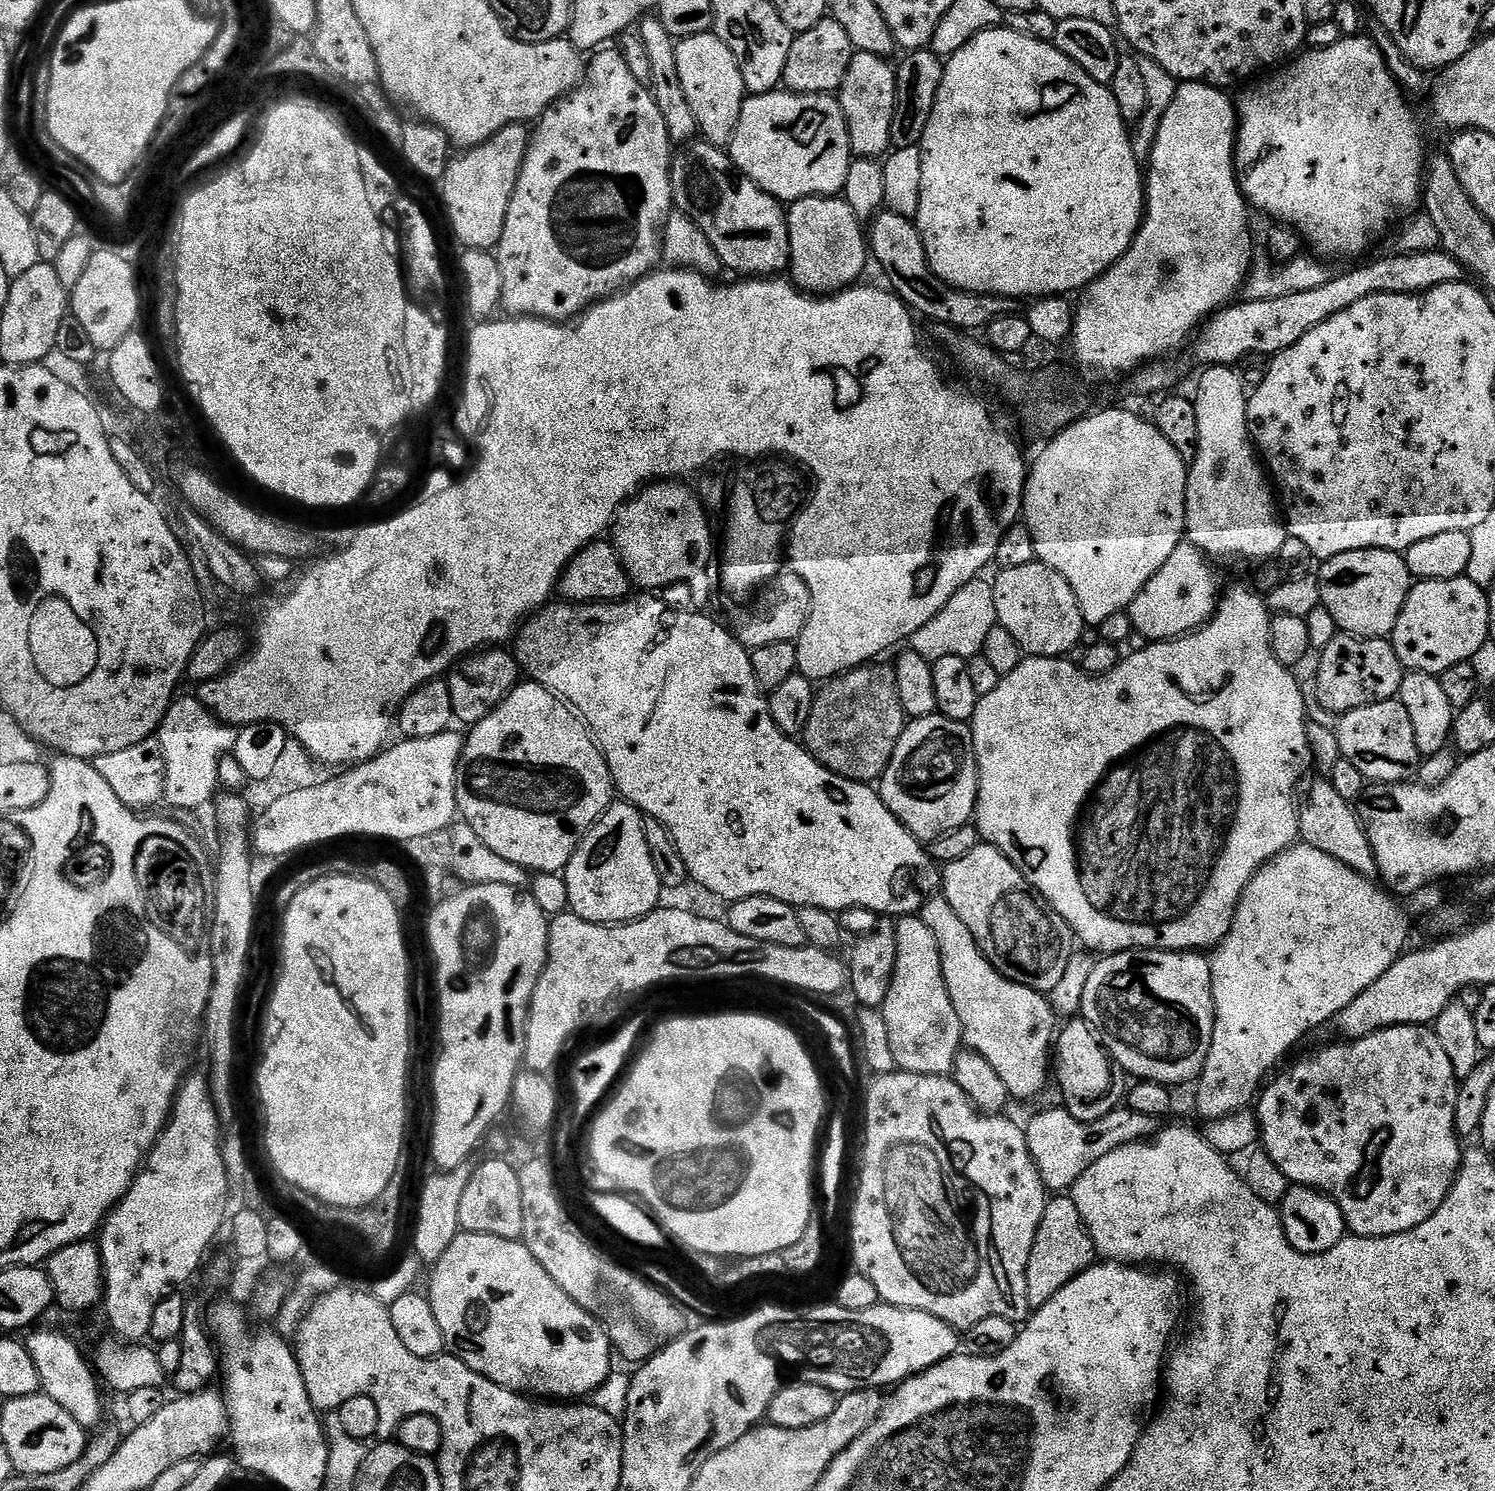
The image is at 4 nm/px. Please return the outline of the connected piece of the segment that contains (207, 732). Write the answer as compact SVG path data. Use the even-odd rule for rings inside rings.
M173 699L158 729L161 756L165 762L162 800L172 808L200 808L217 795L220 788L218 762L223 756L235 753L237 729L213 716L199 699L180 699Z

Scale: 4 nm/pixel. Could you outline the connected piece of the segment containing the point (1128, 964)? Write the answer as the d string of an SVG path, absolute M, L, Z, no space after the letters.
M1133 950L1105 955L1093 963L1090 978L1086 978L1079 1015L1102 1037L1113 1061L1136 1076L1132 1078L1169 1086L1184 1084L1210 1060L1215 1006L1209 957L1196 950Z

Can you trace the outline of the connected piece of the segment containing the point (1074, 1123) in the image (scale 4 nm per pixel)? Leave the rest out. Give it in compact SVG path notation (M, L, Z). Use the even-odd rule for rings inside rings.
M1063 1106L1040 1112L1026 1124L1028 1149L1036 1163L1038 1174L1049 1193L1060 1194L1071 1189L1078 1178L1114 1150L1127 1144L1147 1141L1155 1137L1162 1128L1161 1117L1138 1114L1138 1110L1117 1106L1095 1118L1079 1120L1072 1117Z

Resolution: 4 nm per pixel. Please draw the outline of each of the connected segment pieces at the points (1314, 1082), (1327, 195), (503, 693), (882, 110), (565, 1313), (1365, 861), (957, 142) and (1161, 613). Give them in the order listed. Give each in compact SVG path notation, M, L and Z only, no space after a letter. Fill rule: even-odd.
M1399 1024L1393 1028L1379 1028L1377 1032L1371 1032L1368 1036L1363 1036L1358 1040L1351 1042L1340 1042L1344 1044L1332 1044L1329 1048L1324 1048L1321 1052L1316 1052L1313 1056L1308 1056L1305 1060L1297 1062L1293 1068L1288 1068L1264 1093L1261 1091L1260 1105L1254 1108L1254 1115L1260 1122L1260 1140L1262 1141L1263 1151L1268 1153L1271 1160L1278 1166L1278 1170L1282 1170L1282 1174L1288 1177L1293 1185L1303 1186L1306 1188L1315 1188L1329 1196L1332 1201L1340 1207L1344 1215L1344 1222L1349 1233L1358 1236L1397 1236L1403 1232L1410 1231L1411 1228L1416 1228L1422 1222L1426 1222L1438 1210L1438 1206L1448 1197L1448 1192L1456 1182L1456 1174L1460 1171L1462 1163L1462 1151L1460 1152L1461 1141L1458 1139L1456 1131L1456 1103L1460 1097L1460 1084L1454 1066L1450 1066L1450 1058L1446 1058L1446 1050L1442 1050L1442 1042L1438 1042L1435 1031L1431 1027L1422 1024Z
M1348 34L1339 40L1335 40L1333 44L1327 44L1325 48L1313 48L1305 51L1303 54L1297 55L1287 66L1281 67L1273 80L1264 80L1261 84L1256 84L1244 97L1241 98L1240 104L1238 100L1238 131L1236 134L1236 145L1234 151L1234 159L1236 161L1236 178L1240 181L1240 191L1244 193L1244 199L1253 209L1256 208L1260 212L1265 212L1268 216L1273 216L1273 221L1283 222L1285 225L1294 226L1295 231L1302 237L1305 245L1317 248L1324 256L1352 256L1358 252L1364 251L1368 243L1387 226L1392 220L1392 215L1395 214L1396 208L1408 208L1412 203L1419 201L1422 196L1422 173L1426 168L1426 155L1424 156L1424 140L1420 137L1420 128L1416 125L1416 116L1410 109L1404 105L1405 93L1402 91L1401 85L1397 84L1396 77L1392 71L1386 66L1386 62L1382 58L1382 54L1378 50L1375 40L1364 34Z
M489 646L464 657L447 673L452 715L464 726L482 722L508 697L508 693L521 683L522 669L511 651L503 652L500 646Z
M856 52L838 93L840 109L844 112L844 121L850 134L852 151L860 158L883 157L892 144L892 112L896 108L897 69L893 65L891 68L888 63L883 56Z
M461 1231L460 1235L454 1238L454 1242L450 1242L446 1254L442 1254L442 1258L436 1261L431 1272L432 1281L429 1282L428 1288L426 1287L426 1295L434 1306L434 1318L438 1318L438 1326L442 1326L445 1345L450 1349L451 1355L466 1362L466 1366L470 1366L470 1370L490 1378L490 1382L508 1388L511 1392L531 1394L536 1398L555 1398L560 1402L572 1402L577 1398L591 1397L596 1388L608 1377L608 1373L613 1371L614 1349L605 1325L601 1321L599 1324L592 1317L595 1315L589 1309L571 1300L566 1294L566 1290L562 1290L562 1286L558 1286L558 1282L554 1282L554 1278L550 1278L550 1274L546 1274L546 1270L542 1270L538 1258L534 1258L534 1254L530 1254L530 1250L520 1240L507 1240L486 1234Z
M1331 779L1320 780L1308 792L1308 804L1301 803L1298 808L1300 817L1299 839L1305 844L1330 854L1338 862L1361 874L1376 872L1376 859L1368 841L1368 834L1358 815L1357 809L1338 790L1334 790Z
M1007 26L988 28L978 33L969 44L962 46L962 50L947 57L944 77L932 104L928 124L924 127L924 138L918 145L922 158L922 190L914 223L920 230L919 243L924 249L928 267L947 284L966 292L990 296L1043 298L1072 294L1068 292L1075 288L1087 289L1128 251L1144 219L1146 176L1142 171L1141 157L1134 154L1132 141L1129 125L1118 110L1111 87L1094 82L1094 78L1090 78L1086 70L1079 68L1068 55L1061 52L1055 43L1035 40L1033 36L1015 32Z
M1182 542L1166 558L1162 570L1146 582L1144 589L1134 598L1134 602L1127 608L1127 614L1132 619L1132 627L1137 633L1140 632L1145 636L1148 642L1163 642L1165 640L1174 640L1181 636L1186 636L1190 632L1196 631L1197 628L1204 627L1213 618L1218 603L1218 591L1216 592L1216 572L1208 565L1209 557L1192 544Z

